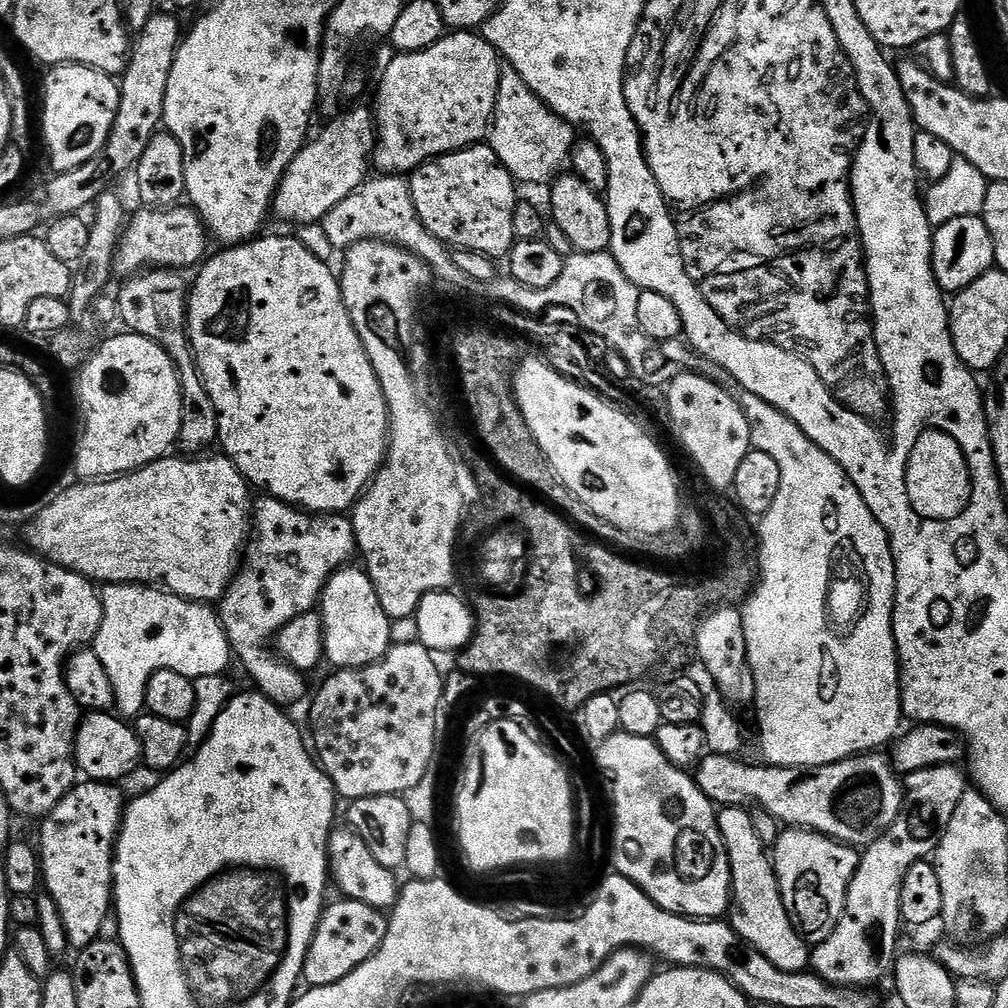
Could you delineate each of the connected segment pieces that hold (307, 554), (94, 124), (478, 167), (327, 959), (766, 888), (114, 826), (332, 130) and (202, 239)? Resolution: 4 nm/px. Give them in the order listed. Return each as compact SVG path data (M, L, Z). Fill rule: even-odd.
M270 495L260 499L255 501L252 509L250 539L242 553L242 559L232 577L232 583L218 601L218 615L228 640L232 643L235 659L238 664L240 660L241 666L248 671L249 678L256 683L253 684L255 691L261 692L278 705L289 706L288 704L298 703L304 695L309 695L308 688L304 685L306 676L281 660L270 645L276 633L294 617L311 612L317 607L328 578L345 567L351 561L348 559L357 555L358 549L352 521L347 515L305 512L292 504L275 500Z
M58 64L47 69L48 77L44 80L44 144L48 147L48 156L52 159L53 169L56 172L65 172L66 170L74 170L78 166L82 166L86 162L90 162L90 158L94 158L104 148L104 144L108 141L110 130L114 126L114 114L120 105L120 86L113 77L107 76L105 72L99 72L97 68L91 68L85 64Z
M487 143L429 160L411 173L410 183L418 218L430 234L456 250L481 252L489 258L507 257L517 241L514 210L518 203L518 184Z
M340 898L337 904L329 903L316 927L310 950L306 954L304 974L305 985L321 988L330 986L342 978L346 978L366 958L370 958L386 938L388 916L381 909L366 906L366 902Z
M724 806L719 809L718 819L732 871L731 923L738 926L741 938L774 962L778 970L805 971L810 964L810 948L796 933L795 923L788 915L769 849L754 831L752 812L744 806Z
M112 782L77 783L41 823L42 884L57 904L69 945L76 950L100 939L102 918L110 915L114 904L112 861L126 807L126 799L116 788Z
M358 106L349 107L349 112L330 121L317 140L309 139L290 162L272 198L272 212L278 219L289 220L293 226L321 223L338 202L354 194L369 179L376 121L371 107L354 107Z
M191 206L175 208L146 208L140 212L131 213L126 227L120 234L116 247L116 262L114 272L117 277L131 278L137 273L153 268L175 268L185 270L191 264L199 265L205 259L210 233L204 226L204 221Z

